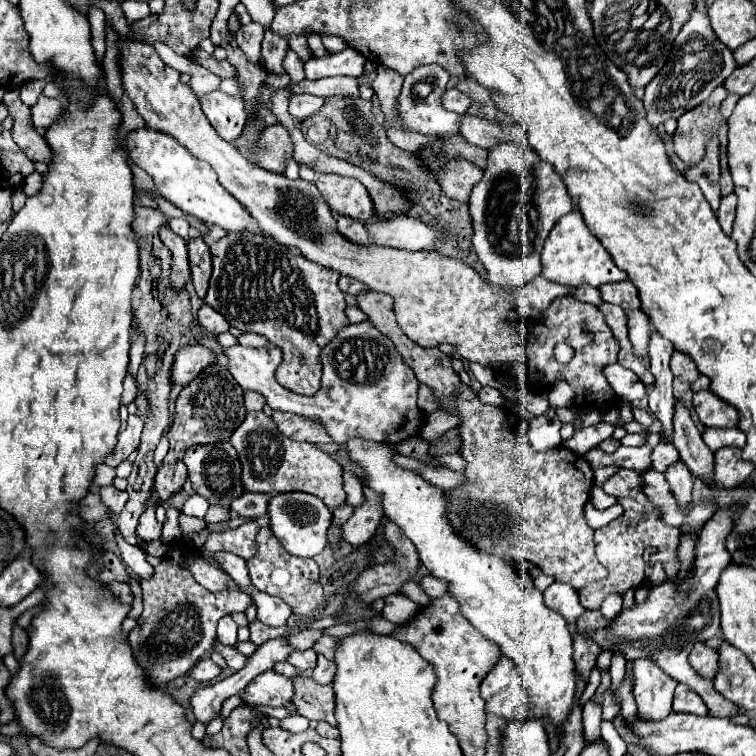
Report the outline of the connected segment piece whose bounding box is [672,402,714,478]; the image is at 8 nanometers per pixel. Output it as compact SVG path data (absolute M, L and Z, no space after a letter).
M676 402L674 406L672 446L678 450L680 460L690 468L690 472L694 472L694 476L712 476L714 454L710 448L706 448L700 430L692 422L692 416L682 402Z

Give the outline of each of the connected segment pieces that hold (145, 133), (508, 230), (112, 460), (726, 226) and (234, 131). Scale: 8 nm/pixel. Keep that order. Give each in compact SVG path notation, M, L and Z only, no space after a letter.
M140 128L140 130L128 134L128 150L130 150L132 162L154 178L158 192L166 200L170 200L174 206L182 208L184 212L196 216L198 220L202 220L206 224L216 224L216 226L224 228L226 232L238 232L238 234L252 232L254 234L254 230L250 228L254 218L250 218L250 212L222 188L222 184L216 180L216 172L210 168L210 164L194 158L172 136L154 132L150 128Z
M510 142L498 144L488 154L484 178L470 196L474 226L472 244L488 270L488 282L500 286L524 286L540 274L540 252L552 226L572 210L572 200L552 164L546 164L532 148Z
M128 416L128 426L126 430L118 436L118 448L114 448L114 452L110 456L106 456L106 464L116 468L122 460L126 460L130 456L130 452L138 446L140 442L140 434L144 428L144 420L140 416Z
M734 194L724 196L722 202L720 202L720 208L718 208L718 212L716 212L718 222L720 222L720 226L722 226L722 230L724 230L726 234L732 232L732 222L734 222L734 218L736 218L736 200L738 200L738 198L736 198Z
M220 90L200 96L202 110L210 120L212 128L228 142L234 142L242 134L242 126L246 124L246 108L244 100L236 96L226 96Z

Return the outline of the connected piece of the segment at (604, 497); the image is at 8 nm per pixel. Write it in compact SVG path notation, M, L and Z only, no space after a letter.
M600 486L592 488L592 504L596 508L608 508L617 503L617 499L611 495L607 495Z

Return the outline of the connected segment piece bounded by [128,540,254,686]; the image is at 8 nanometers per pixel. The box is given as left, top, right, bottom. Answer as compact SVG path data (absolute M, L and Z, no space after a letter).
M172 542L170 550L160 558L150 578L140 578L142 598L146 612L138 618L138 626L130 630L128 644L140 666L152 666L152 674L146 674L154 686L168 684L170 680L186 674L198 660L210 656L216 640L218 620L232 612L246 612L252 602L250 594L222 590L208 592L202 588L192 572L186 554L192 550L188 542Z

